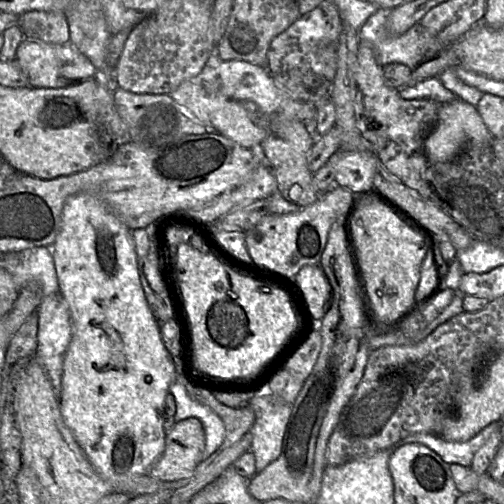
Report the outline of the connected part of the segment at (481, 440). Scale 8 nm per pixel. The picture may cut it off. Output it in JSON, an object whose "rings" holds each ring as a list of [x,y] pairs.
{"rings":[[[501,421],[490,423],[465,442],[450,442],[437,435],[416,433],[399,441],[392,447],[395,450],[405,444],[422,444],[439,455],[448,465],[459,464],[469,467],[472,465],[473,458],[478,449],[487,441],[492,433],[499,430],[500,426]]]}

